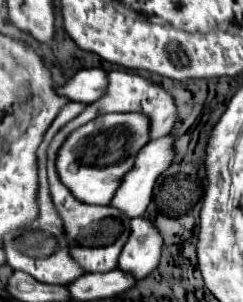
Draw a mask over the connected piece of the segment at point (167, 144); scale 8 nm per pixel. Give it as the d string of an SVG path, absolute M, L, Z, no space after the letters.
M164 135L162 139L150 141L146 143L146 147L142 147L142 151L138 151L136 159L134 159L134 167L122 177L122 183L118 187L118 191L114 193L114 199L110 201L110 207L120 209L126 217L142 217L148 203L152 201L152 189L156 179L170 167L174 159L174 137L172 135Z

